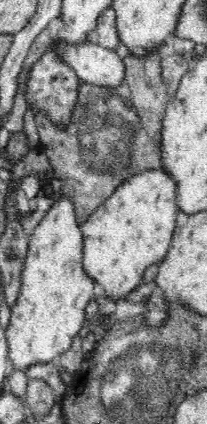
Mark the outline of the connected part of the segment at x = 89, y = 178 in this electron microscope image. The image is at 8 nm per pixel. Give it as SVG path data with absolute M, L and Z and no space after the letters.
M156 49L145 58L137 58L131 54L122 58L125 76L118 87L81 83L71 124L64 129L49 120L46 112L34 114L37 134L39 134L37 148L49 158L51 163L50 173L45 172L44 190L55 201L70 198L76 209L76 223L79 225L82 225L124 180L141 172L162 168L160 153L162 118L172 94L167 92L162 81L161 56L162 54Z

